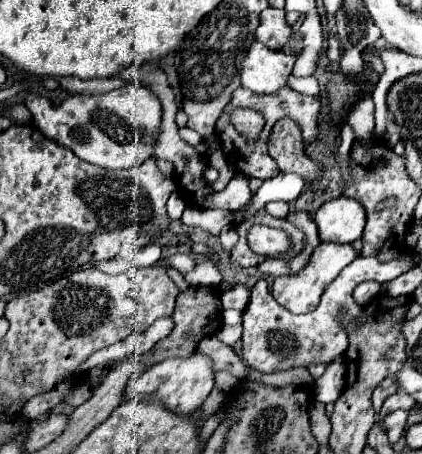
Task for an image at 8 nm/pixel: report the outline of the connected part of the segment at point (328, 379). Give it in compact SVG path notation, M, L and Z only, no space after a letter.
M337 356L331 364L327 364L325 374L315 382L315 398L323 404L329 404L341 396L345 388L345 358Z

